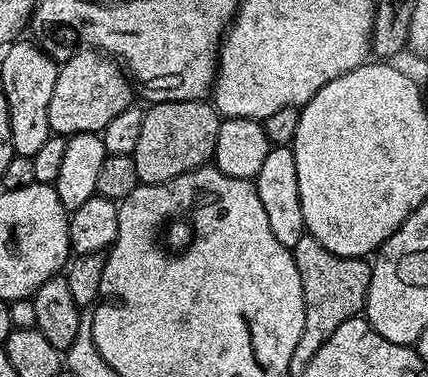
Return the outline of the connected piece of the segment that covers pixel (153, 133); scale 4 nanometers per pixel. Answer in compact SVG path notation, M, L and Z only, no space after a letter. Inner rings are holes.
M202 99L150 104L143 113L141 133L137 137L137 145L133 156L137 165L137 177L140 184L164 183L170 179L175 179L186 171L208 166L215 158L215 146L217 145L220 122L219 112L215 110L210 102Z

